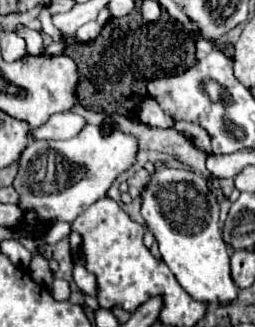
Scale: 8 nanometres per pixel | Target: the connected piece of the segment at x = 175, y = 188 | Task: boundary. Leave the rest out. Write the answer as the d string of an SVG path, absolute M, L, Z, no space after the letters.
M159 167L151 183L141 193L141 215L153 233L161 259L167 263L179 285L197 301L219 305L237 297L237 287L229 273L229 253L221 239L219 203L203 175L187 169Z

